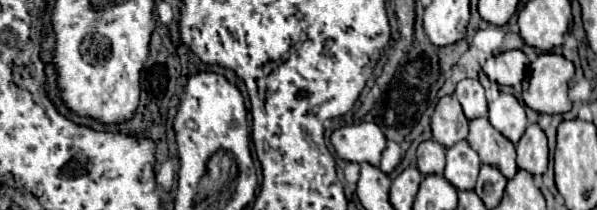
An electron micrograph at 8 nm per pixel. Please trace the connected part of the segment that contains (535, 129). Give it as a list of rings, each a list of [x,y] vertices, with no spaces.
[[[529,124],[521,140],[517,142],[517,166],[531,172],[543,174],[547,170],[547,136],[539,124]]]

